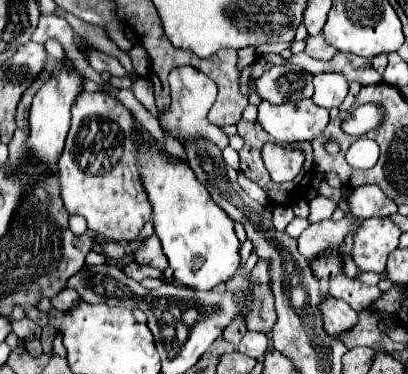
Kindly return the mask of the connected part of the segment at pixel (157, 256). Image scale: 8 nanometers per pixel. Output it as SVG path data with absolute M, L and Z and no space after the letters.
M153 234L147 240L143 240L143 244L133 252L133 260L137 264L147 264L147 266L155 266L159 270L165 270L167 264L167 256L161 250L159 238Z

